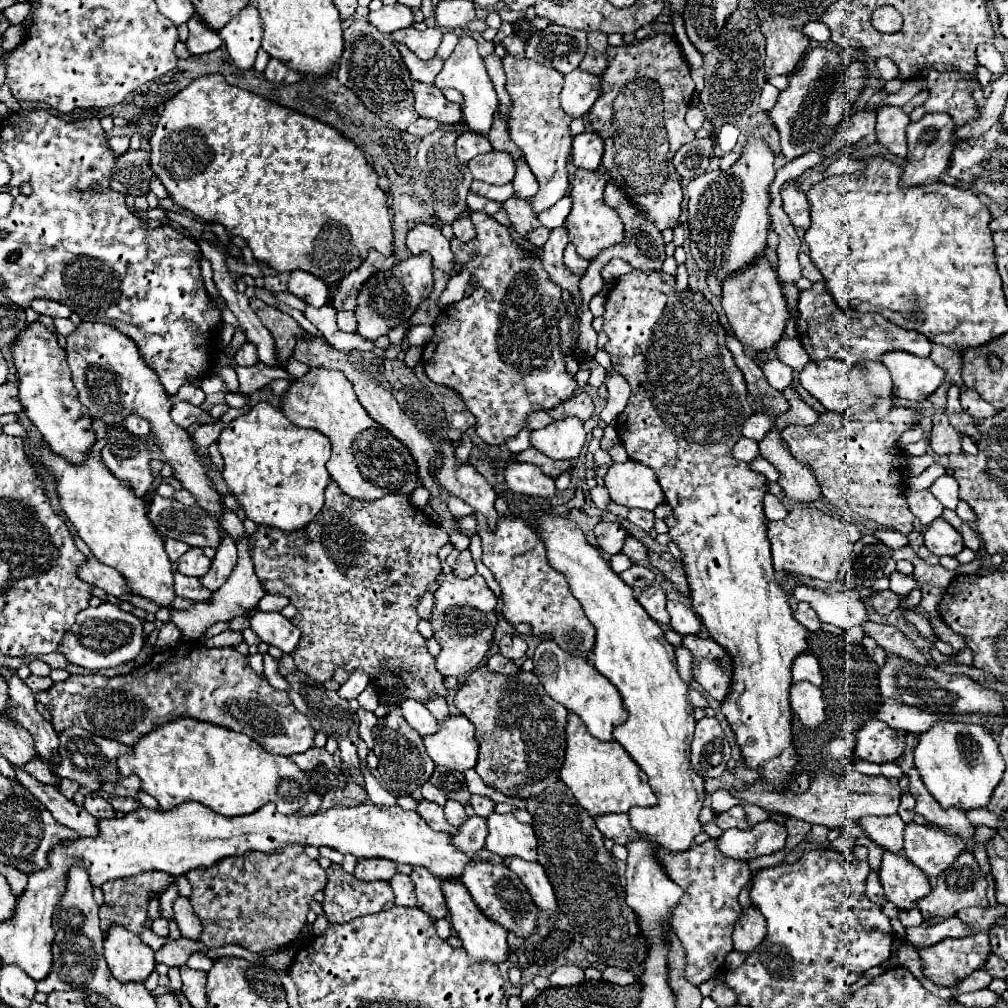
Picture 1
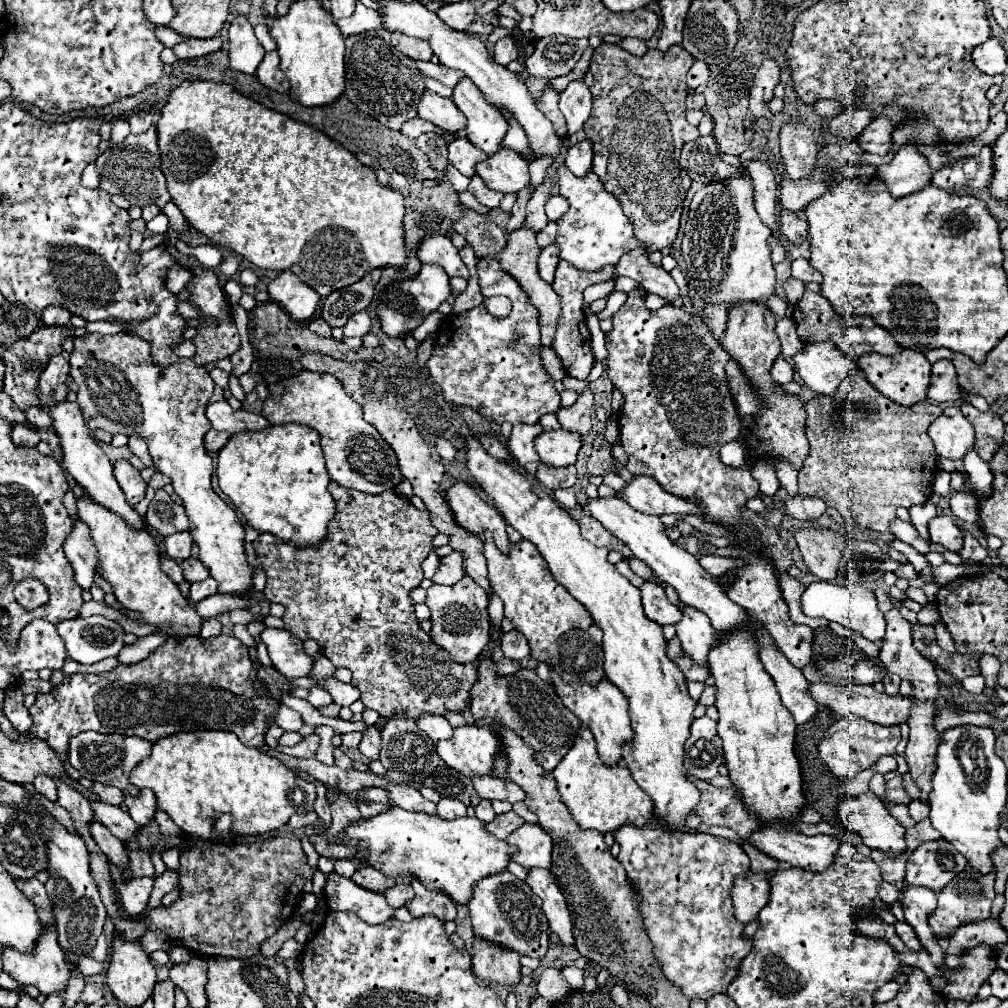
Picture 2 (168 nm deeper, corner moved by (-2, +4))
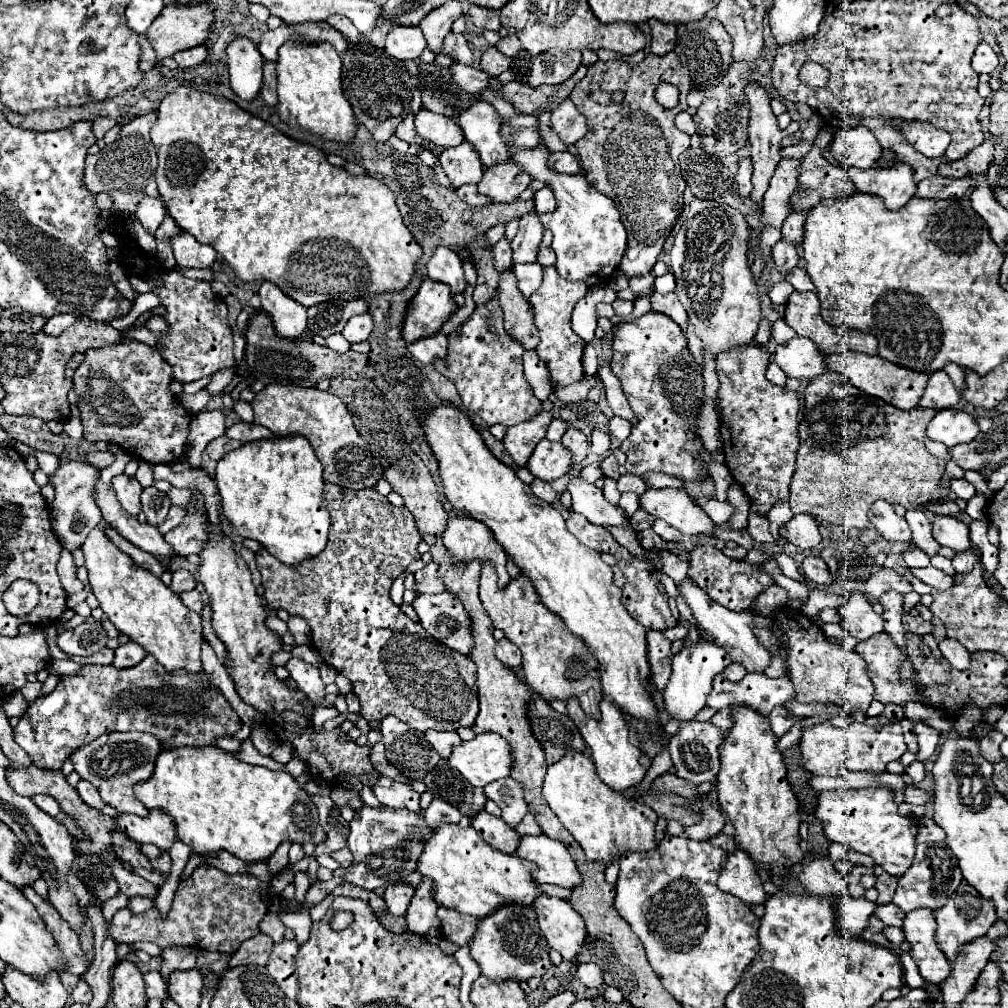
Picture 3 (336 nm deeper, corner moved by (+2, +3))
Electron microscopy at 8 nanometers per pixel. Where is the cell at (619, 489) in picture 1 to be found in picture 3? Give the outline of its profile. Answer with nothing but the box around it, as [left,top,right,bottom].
[640,487,714,535]

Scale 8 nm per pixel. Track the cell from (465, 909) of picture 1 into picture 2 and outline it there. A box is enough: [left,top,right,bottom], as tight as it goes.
[472,942,522,988]

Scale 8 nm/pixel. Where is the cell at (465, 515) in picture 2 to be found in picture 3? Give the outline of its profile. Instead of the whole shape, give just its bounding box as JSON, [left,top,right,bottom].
[442,515,510,587]

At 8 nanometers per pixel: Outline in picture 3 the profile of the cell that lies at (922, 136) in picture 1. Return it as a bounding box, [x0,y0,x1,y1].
[848,161,916,209]

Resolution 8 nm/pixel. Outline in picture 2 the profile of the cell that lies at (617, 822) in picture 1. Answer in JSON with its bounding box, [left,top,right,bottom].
[614,828,752,1000]

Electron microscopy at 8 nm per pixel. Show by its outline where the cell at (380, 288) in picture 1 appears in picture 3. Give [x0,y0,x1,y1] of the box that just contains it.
[402,279,456,343]

